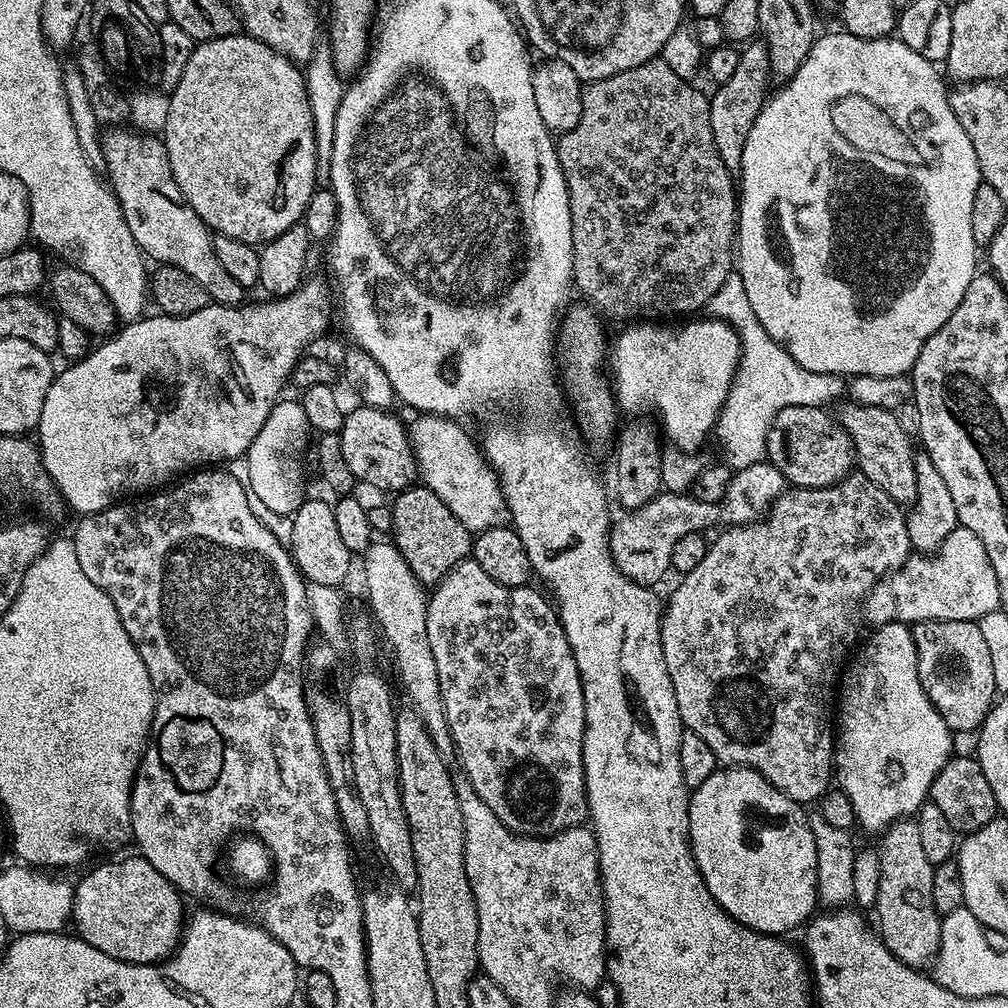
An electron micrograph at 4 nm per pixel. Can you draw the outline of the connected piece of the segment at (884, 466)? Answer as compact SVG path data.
M844 403L839 405L841 408L838 419L852 443L859 475L874 482L874 486L878 486L878 490L882 490L882 494L886 494L894 503L901 506L911 505L916 499L914 458L917 449L912 448L912 440L908 437L903 422L896 417L897 413L891 408Z

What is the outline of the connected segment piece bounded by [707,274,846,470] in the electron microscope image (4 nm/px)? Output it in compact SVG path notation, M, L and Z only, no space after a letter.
M733 274L726 282L722 282L722 290L710 298L707 311L717 320L723 320L731 324L740 337L740 363L737 366L736 376L733 378L725 402L721 406L720 416L716 420L714 436L720 439L720 448L724 451L723 463L733 470L739 470L746 466L762 464L768 460L768 435L772 429L774 418L786 410L786 406L814 406L815 408L826 406L830 400L839 401L846 392L845 377L834 374L818 374L798 366L794 358L758 322L754 310L750 307L750 298L746 298L746 290L742 286L739 275Z

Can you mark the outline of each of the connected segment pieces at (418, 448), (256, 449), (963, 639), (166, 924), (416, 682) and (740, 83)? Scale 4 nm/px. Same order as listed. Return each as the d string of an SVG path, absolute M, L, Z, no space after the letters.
M421 413L415 418L416 420L412 424L410 422L408 426L409 440L416 458L417 473L425 487L432 489L434 494L443 500L450 512L466 526L469 532L475 534L486 529L505 527L511 516L503 485L489 461L485 459L479 443L477 441L475 443L459 425L461 423L451 417Z
M297 399L278 400L245 455L250 473L247 487L253 499L265 503L274 513L295 515L307 495L304 456L311 440L312 431L303 403Z
M923 620L921 624L911 625L912 637L914 638L914 646L918 654L918 678L922 682L922 686L928 695L928 701L932 703L938 710L938 714L942 714L942 718L946 722L946 726L951 728L953 733L960 734L960 732L975 733L980 725L984 723L984 719L988 716L994 701L997 699L998 693L994 686L994 670L990 667L990 653L986 647L986 641L982 638L982 630L979 623L975 620Z
M133 854L133 856L126 857L125 860L116 860L113 864L100 864L93 872L86 873L80 881L77 879L74 887L76 893L74 894L74 902L72 903L71 923L74 925L75 935L86 941L90 946L94 946L94 950L104 952L110 958L118 958L127 964L159 964L160 961L168 959L176 951L176 946L179 944L186 927L186 911L184 912L184 904L180 901L183 900L181 893L176 891L176 887L169 880L162 878L162 874L158 874L158 870L154 870L154 866L150 866L150 862L146 862L143 856Z
M373 542L368 551L363 553L362 560L364 560L364 588L368 591L368 604L376 615L376 624L380 627L381 634L388 639L388 644L392 647L392 656L396 659L396 672L400 675L400 684L404 687L405 694L412 699L409 700L411 707L415 708L422 718L430 738L434 738L434 746L438 746L438 750L442 753L451 753L454 745L446 722L446 710L442 706L442 686L438 686L438 666L434 666L434 653L430 650L430 638L426 635L429 593L414 574L414 570L406 566L406 558L402 558L395 543Z
M748 42L739 49L739 53L738 67L734 70L734 74L726 78L726 82L718 85L716 93L711 93L708 101L710 130L714 130L714 146L718 146L718 158L722 158L722 162L730 170L739 169L742 150L746 150L746 138L770 95L768 80L773 79L767 44Z

